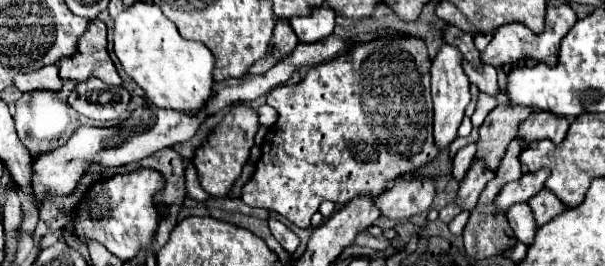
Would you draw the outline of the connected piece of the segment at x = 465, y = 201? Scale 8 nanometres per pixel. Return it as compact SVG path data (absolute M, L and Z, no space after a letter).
M472 159L472 165L470 169L466 171L464 179L460 181L460 189L458 189L458 197L456 197L456 203L466 209L466 211L472 211L478 203L478 197L480 193L484 191L486 183L494 179L494 171L484 167L484 163L480 163L480 159Z

